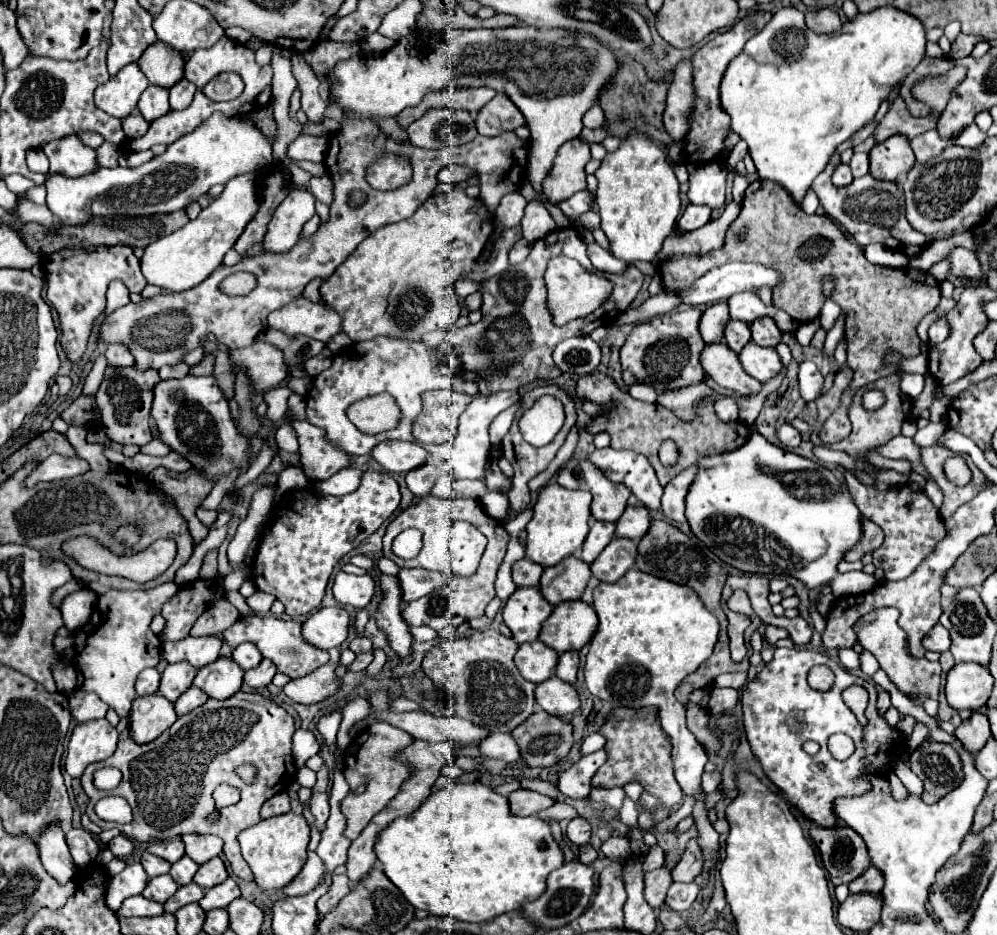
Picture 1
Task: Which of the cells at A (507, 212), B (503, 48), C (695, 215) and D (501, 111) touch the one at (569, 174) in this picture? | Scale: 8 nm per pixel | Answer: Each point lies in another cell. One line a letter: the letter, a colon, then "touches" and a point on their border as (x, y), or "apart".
A: apart
B: touches (552, 166)
C: apart
D: apart

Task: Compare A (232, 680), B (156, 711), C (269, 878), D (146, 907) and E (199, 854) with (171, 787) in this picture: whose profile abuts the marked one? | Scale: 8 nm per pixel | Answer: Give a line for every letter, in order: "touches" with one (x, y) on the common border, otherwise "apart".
A: touches (223, 699)
B: touches (155, 737)
C: touches (240, 850)
D: apart
E: touches (208, 834)

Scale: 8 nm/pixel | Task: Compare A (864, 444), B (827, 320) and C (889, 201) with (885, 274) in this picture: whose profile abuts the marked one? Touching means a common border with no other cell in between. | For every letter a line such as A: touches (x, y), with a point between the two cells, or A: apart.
A: touches (847, 413)
B: touches (832, 301)
C: touches (833, 219)

